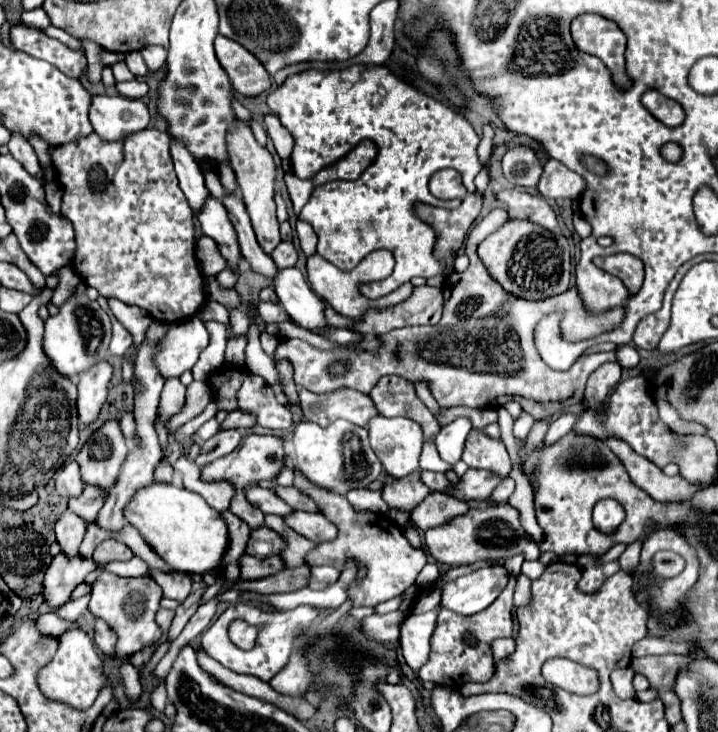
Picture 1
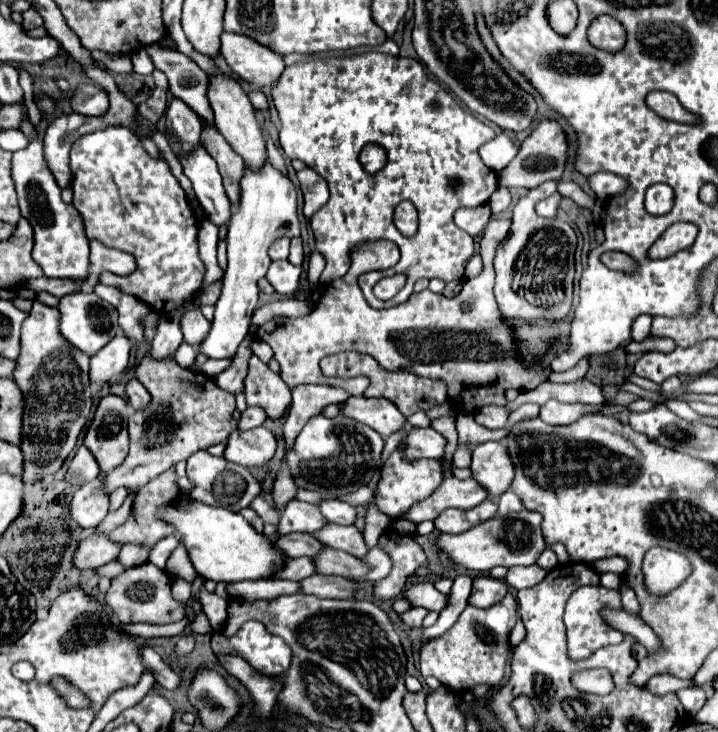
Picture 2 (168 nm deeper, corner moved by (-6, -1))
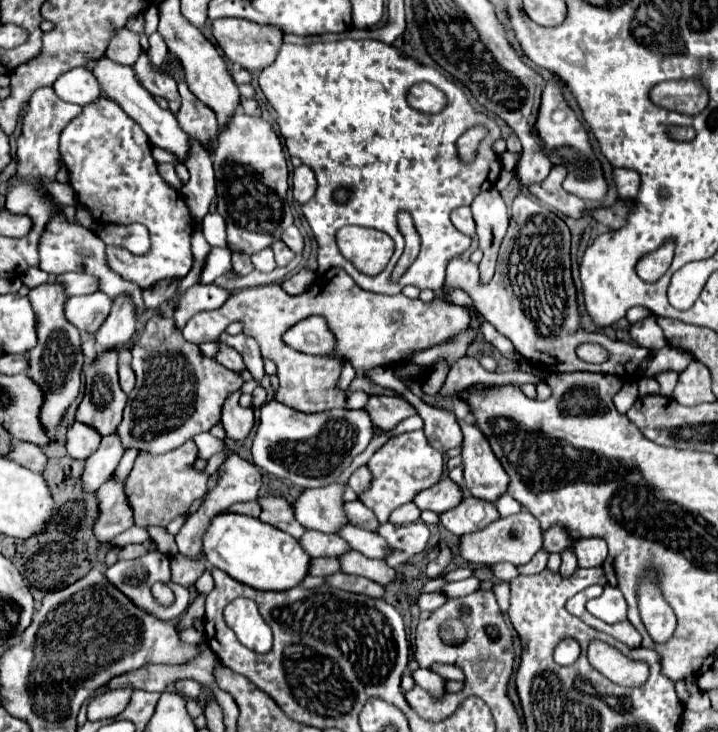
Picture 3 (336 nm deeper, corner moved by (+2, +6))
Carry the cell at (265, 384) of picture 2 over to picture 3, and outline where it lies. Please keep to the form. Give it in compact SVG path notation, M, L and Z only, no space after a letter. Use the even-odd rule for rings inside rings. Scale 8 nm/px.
M221 333L219 335L221 341L225 341L227 345L233 345L233 349L237 349L245 361L245 367L247 371L253 375L253 379L257 383L263 381L265 377L265 369L263 369L263 357L259 353L259 347L257 347L257 341L253 341L251 337L239 333L239 335L229 335L229 333Z

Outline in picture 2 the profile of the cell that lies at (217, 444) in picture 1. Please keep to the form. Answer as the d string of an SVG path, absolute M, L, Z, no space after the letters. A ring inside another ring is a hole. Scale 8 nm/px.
M249 406L243 412L243 416L239 418L239 428L241 430L249 430L249 428L255 428L255 426L261 426L265 420L267 420L267 416L265 416L265 410L263 408Z

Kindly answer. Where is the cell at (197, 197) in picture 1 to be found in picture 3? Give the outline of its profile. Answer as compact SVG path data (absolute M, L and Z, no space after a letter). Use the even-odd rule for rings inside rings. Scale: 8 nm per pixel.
M141 53L139 61L133 65L133 69L135 69L137 79L141 81L141 85L149 93L159 95L159 97L165 97L167 103L169 103L169 111L171 113L177 113L179 111L179 107L181 107L181 95L177 93L175 79L165 69L149 67L149 61L147 61L147 55L145 53Z

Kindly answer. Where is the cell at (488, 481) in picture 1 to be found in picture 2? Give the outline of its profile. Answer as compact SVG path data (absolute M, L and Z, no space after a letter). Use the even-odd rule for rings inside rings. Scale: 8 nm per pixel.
M447 476L441 486L423 502L417 502L405 518L419 524L423 520L435 520L441 512L447 508L459 508L469 510L477 504L481 504L487 498L487 492L473 480L459 480L455 476Z

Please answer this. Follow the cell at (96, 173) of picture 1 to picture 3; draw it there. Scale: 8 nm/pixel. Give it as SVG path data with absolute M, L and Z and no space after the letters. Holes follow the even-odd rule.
M99 97L99 101L95 101L93 105L85 105L83 113L61 131L59 151L67 165L69 185L75 191L77 203L89 209L95 221L115 223L115 225L141 223L149 229L151 249L145 255L133 255L127 249L107 245L107 265L111 271L119 273L123 279L137 283L141 289L155 287L159 281L165 281L165 279L183 279L185 273L191 271L193 255L191 255L189 241L193 233L193 219L189 217L189 209L181 193L157 173L157 163L151 157L151 145L143 129L115 101Z

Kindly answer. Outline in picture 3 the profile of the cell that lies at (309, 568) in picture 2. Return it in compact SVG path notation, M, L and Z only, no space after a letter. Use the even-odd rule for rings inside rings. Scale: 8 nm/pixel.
M317 557L309 563L309 575L329 575L339 571L339 561L335 557Z

